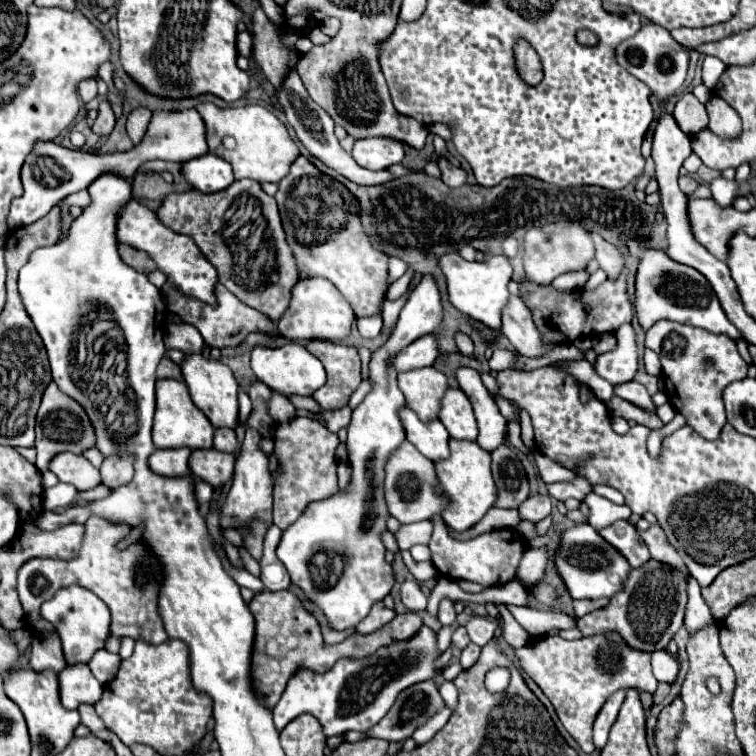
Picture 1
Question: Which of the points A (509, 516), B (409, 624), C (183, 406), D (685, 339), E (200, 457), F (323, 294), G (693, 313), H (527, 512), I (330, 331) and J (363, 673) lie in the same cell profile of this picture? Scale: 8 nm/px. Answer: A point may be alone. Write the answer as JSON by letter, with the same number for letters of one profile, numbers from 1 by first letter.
{"A":1,"B":2,"C":3,"D":4,"E":5,"F":6,"G":7,"H":8,"I":6,"J":9}

